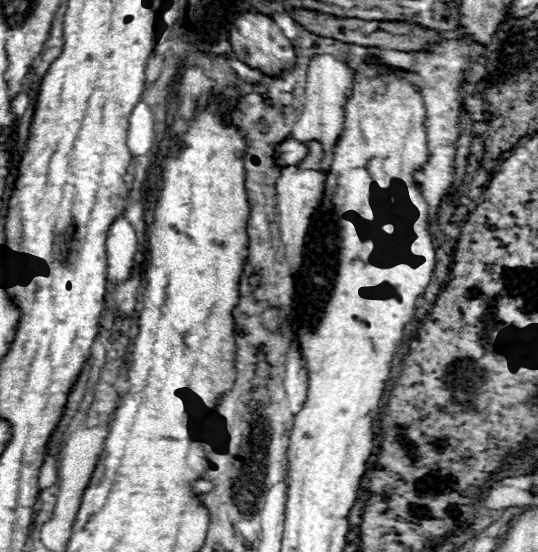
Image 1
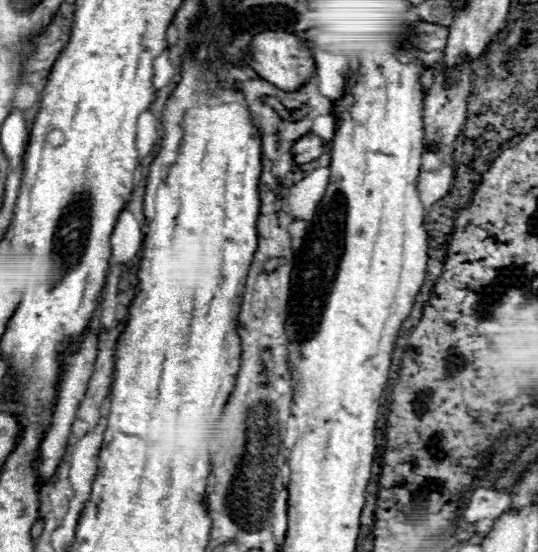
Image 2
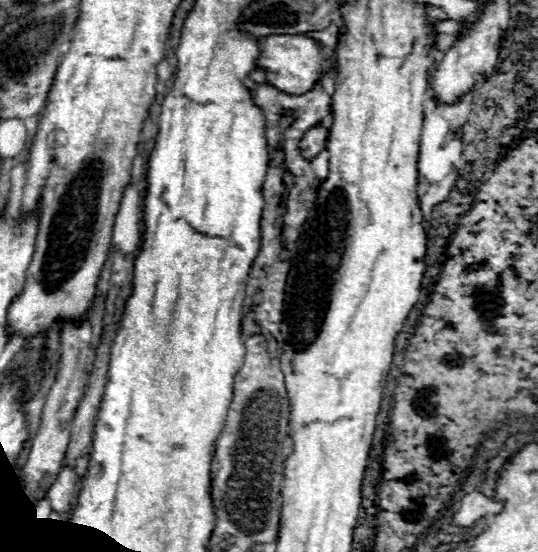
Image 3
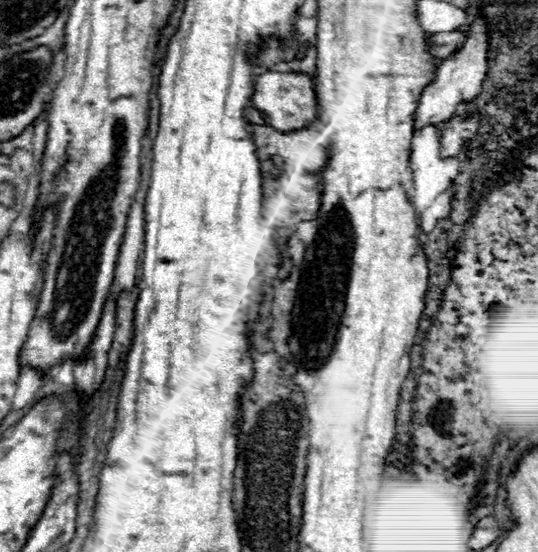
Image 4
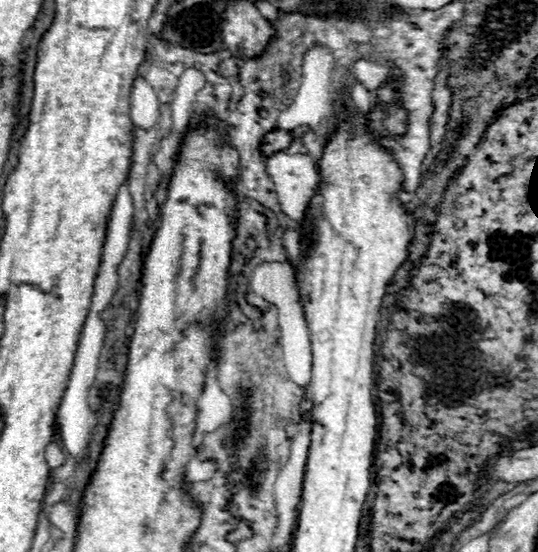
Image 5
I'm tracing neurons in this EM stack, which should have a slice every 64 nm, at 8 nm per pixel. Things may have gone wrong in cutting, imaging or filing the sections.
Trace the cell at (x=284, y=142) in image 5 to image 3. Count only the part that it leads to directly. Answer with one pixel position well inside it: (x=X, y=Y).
(x=314, y=142)

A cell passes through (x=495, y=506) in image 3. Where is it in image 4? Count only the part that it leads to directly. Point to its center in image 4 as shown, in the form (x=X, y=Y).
(x=487, y=531)

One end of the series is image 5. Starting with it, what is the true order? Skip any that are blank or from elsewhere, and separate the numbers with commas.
5, 1, 2, 3, 4

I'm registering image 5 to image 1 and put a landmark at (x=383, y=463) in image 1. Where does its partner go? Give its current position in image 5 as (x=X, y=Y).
(x=387, y=440)

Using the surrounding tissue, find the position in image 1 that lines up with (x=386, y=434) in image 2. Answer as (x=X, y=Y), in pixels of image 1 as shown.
(x=384, y=433)

